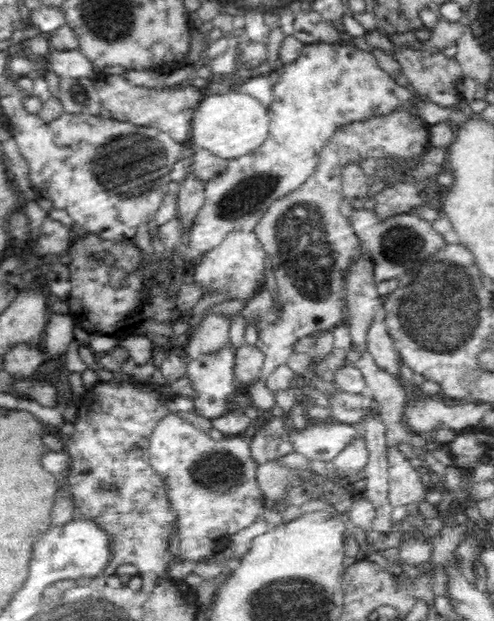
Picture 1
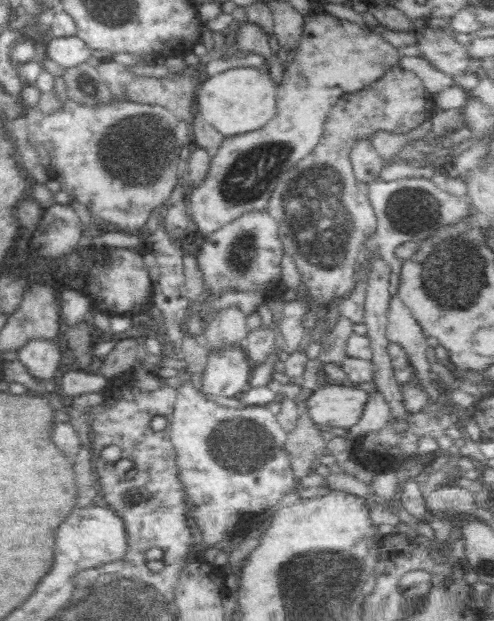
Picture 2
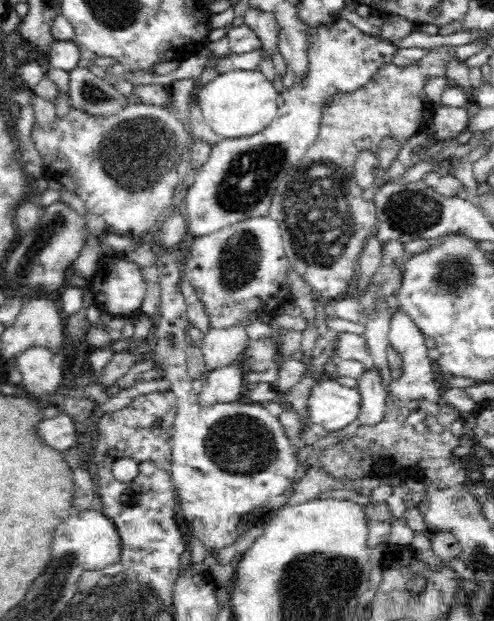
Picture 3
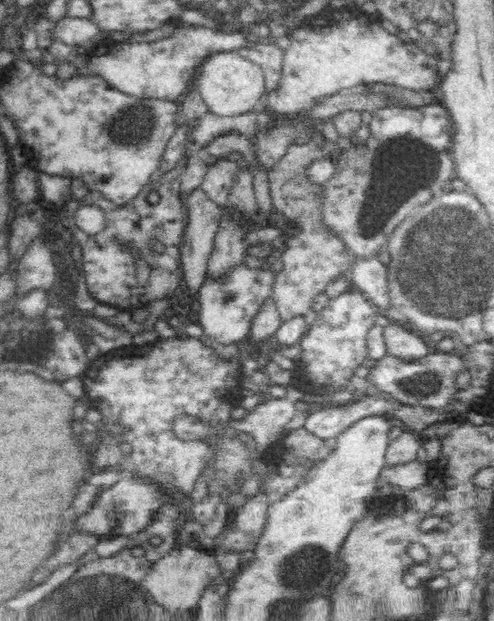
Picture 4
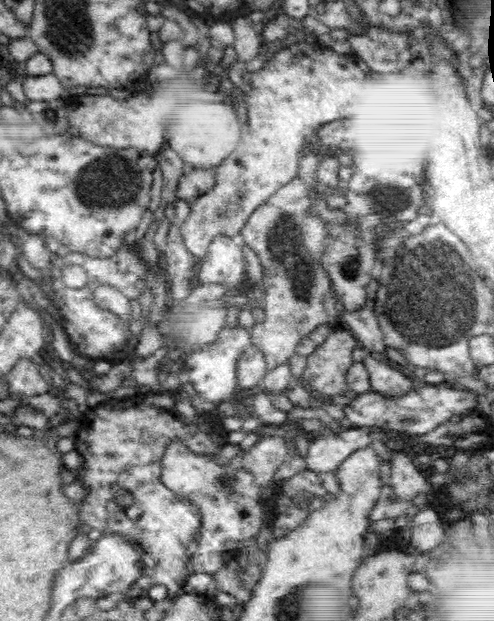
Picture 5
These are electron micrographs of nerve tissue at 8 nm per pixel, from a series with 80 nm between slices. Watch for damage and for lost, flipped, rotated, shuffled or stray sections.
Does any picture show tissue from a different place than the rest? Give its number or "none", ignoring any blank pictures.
none

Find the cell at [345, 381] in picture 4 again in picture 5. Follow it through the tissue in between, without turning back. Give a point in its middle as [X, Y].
[326, 370]

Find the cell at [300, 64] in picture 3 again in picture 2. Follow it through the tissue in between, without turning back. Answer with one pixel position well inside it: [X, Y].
[288, 24]

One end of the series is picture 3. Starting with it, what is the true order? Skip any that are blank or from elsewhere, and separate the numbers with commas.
3, 2, 1, 5, 4

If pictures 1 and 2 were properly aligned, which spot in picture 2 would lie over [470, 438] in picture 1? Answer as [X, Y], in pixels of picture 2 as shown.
[492, 398]

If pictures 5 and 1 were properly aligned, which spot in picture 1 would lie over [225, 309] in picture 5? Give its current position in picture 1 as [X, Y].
[234, 297]

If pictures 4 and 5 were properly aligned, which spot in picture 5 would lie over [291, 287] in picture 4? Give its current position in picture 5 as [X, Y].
[278, 326]

